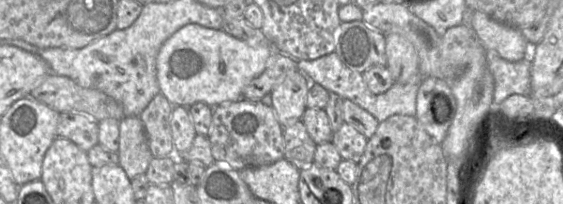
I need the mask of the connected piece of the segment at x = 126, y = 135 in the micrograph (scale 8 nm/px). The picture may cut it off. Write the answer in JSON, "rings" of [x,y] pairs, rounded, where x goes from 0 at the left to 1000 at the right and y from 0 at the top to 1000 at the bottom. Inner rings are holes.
{"rings":[[[245,574],[211,593],[208,804],[234,877],[254,858],[272,765],[266,745],[252,598]]]}

